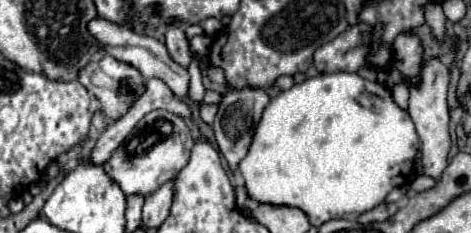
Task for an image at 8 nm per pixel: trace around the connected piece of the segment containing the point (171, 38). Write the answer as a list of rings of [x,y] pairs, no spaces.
[[[172,21],[166,25],[166,47],[178,65],[188,67],[190,49],[188,49],[188,37],[184,33],[184,23]]]

